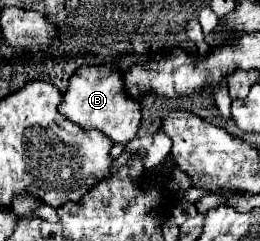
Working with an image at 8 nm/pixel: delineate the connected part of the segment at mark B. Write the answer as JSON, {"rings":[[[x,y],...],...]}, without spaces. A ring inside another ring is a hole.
{"rings":[[[112,63],[84,65],[70,77],[70,87],[60,103],[60,113],[80,125],[82,129],[100,129],[114,143],[128,143],[136,137],[142,119],[140,101],[130,97],[124,87],[124,75],[120,67]]]}

